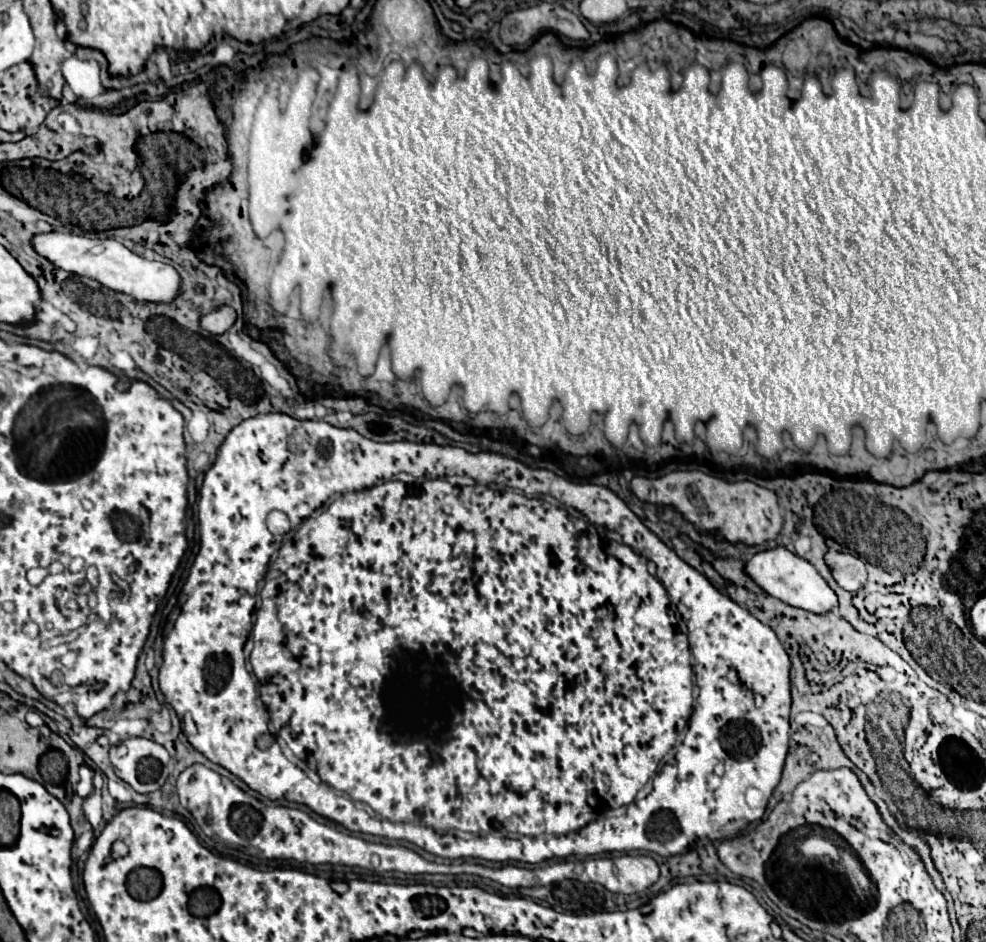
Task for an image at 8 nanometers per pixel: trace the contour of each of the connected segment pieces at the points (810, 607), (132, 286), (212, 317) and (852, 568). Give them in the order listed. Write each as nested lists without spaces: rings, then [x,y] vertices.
[[[778,546],[774,550],[766,550],[766,552],[758,552],[752,560],[748,560],[746,564],[746,572],[750,574],[750,578],[754,578],[754,582],[768,592],[770,596],[796,606],[796,608],[804,608],[808,612],[814,614],[824,614],[828,610],[834,610],[838,600],[834,590],[828,586],[828,582],[818,574],[818,570],[804,558],[796,556],[794,552]]]
[[[44,232],[44,234],[34,234],[32,246],[40,256],[60,266],[62,270],[74,272],[74,274],[86,274],[88,278],[98,280],[116,292],[130,294],[136,300],[170,302],[180,290],[180,276],[172,266],[144,260],[112,238],[90,240],[90,238],[68,234],[68,232]]]
[[[222,306],[222,308],[214,310],[212,314],[202,316],[200,324],[210,334],[222,334],[222,332],[226,332],[234,324],[234,320],[236,320],[236,312],[232,308],[228,308],[228,306]]]
[[[828,552],[826,564],[832,568],[836,582],[844,590],[858,590],[866,582],[866,566],[860,558],[840,552]]]

